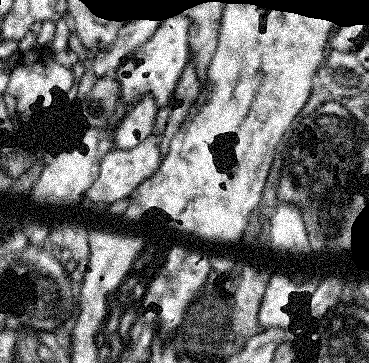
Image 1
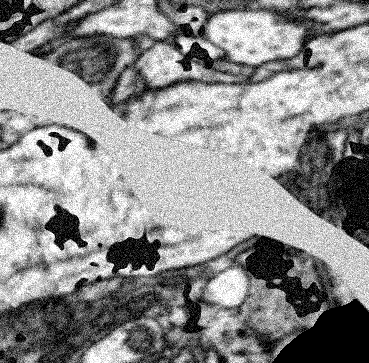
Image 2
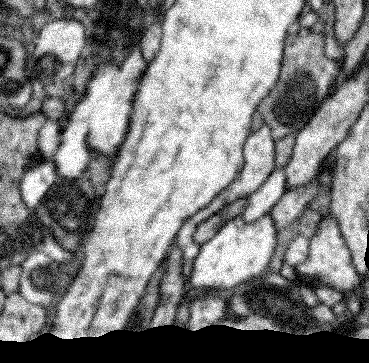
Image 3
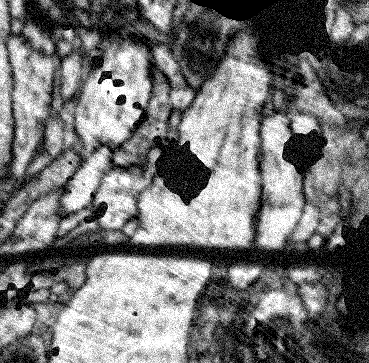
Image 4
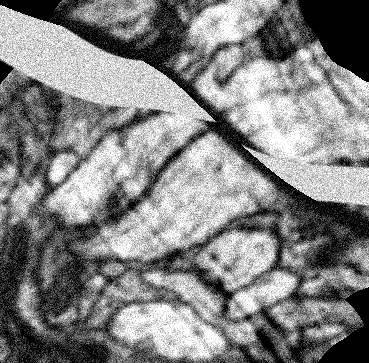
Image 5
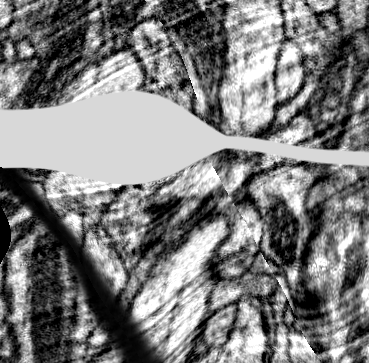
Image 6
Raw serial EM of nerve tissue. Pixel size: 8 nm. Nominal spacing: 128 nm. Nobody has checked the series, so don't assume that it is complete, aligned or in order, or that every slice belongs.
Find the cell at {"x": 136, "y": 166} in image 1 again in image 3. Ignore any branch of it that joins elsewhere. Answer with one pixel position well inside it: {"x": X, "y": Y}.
{"x": 259, "y": 153}

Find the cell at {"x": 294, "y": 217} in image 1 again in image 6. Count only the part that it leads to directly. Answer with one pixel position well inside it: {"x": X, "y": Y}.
{"x": 291, "y": 75}

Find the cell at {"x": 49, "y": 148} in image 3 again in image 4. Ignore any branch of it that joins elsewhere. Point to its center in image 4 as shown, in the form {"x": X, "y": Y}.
{"x": 306, "y": 227}

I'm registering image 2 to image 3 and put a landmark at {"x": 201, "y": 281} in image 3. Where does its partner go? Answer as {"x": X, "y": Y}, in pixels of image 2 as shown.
{"x": 284, "y": 40}

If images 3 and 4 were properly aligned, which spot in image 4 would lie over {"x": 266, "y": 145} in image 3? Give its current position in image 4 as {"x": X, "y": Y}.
{"x": 112, "y": 202}

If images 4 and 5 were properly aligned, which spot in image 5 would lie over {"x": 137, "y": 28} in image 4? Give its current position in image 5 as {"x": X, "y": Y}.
{"x": 73, "y": 347}

